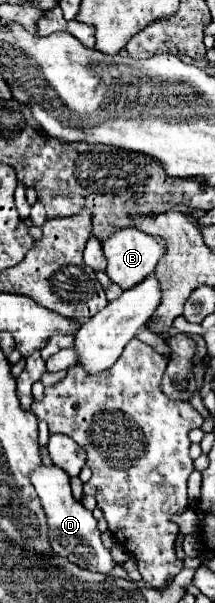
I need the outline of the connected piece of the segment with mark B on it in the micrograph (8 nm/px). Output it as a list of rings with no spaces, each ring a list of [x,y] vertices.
[[[125,228],[125,230],[117,230],[109,240],[103,242],[103,252],[107,258],[105,274],[109,276],[111,282],[121,286],[121,290],[127,290],[143,282],[155,270],[155,266],[163,258],[163,252],[167,252],[167,244],[163,244],[161,238],[149,236],[137,228]]]

